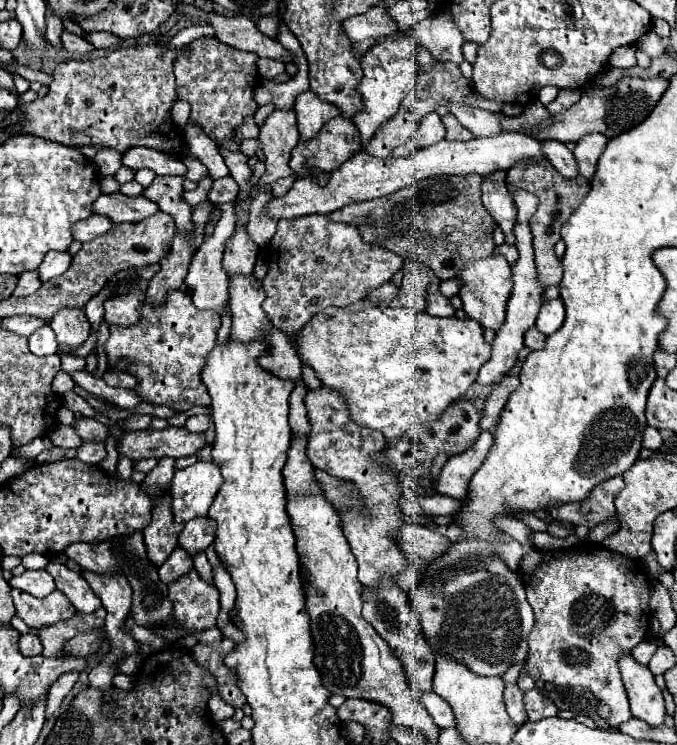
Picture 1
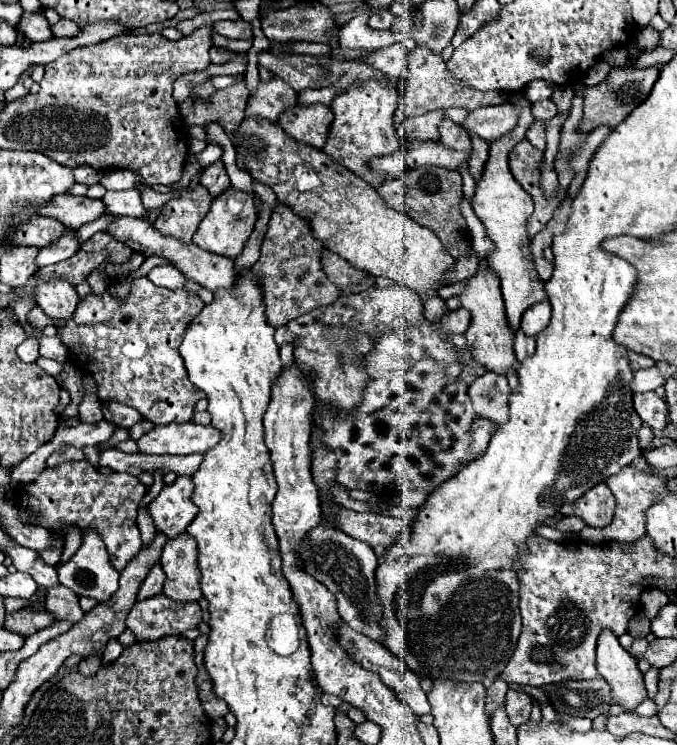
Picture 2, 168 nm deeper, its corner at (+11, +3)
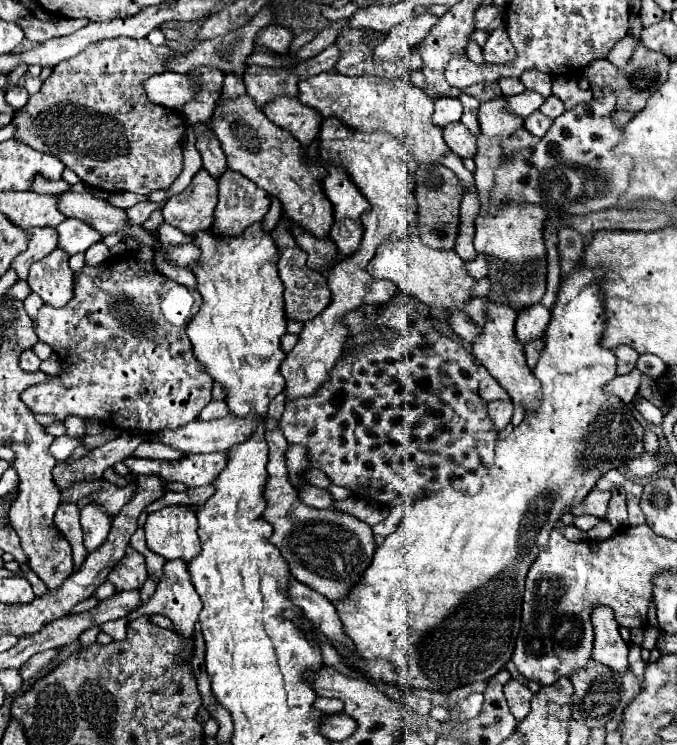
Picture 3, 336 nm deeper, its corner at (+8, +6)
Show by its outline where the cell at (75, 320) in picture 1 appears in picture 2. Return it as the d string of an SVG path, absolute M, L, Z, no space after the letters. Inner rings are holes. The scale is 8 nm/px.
M37 279L35 301L49 317L69 319L69 315L73 315L79 303L79 295L75 287L63 279L51 279L51 281Z

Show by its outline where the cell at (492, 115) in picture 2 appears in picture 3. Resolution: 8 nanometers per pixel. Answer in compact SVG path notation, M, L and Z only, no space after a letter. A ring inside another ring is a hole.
M522 92L518 96L510 96L506 100L506 110L520 116L520 118L528 118L532 112L536 112L544 102L544 96L540 96L538 92Z

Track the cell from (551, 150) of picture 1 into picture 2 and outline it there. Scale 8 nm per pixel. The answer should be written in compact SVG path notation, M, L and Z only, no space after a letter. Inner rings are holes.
M533 121L533 125L529 127L529 131L527 131L527 139L531 141L531 145L535 145L537 149L545 149L545 123L543 121Z

